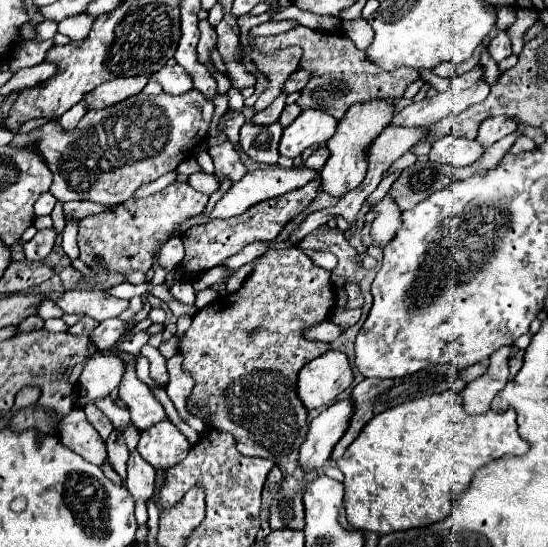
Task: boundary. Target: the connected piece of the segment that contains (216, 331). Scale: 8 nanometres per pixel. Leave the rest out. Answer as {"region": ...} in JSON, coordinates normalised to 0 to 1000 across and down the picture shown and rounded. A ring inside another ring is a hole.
{"region":[[[533,452],[533,455],[515,455],[515,459],[485,459],[471,481],[464,484],[464,495],[445,510],[442,525],[431,532],[431,536],[420,536],[420,539],[409,539],[409,543],[398,543],[391,554],[376,558],[372,565],[365,565],[354,583],[350,583],[350,594],[347,601],[339,605],[339,612],[332,616],[328,623],[328,645],[336,649],[336,678],[343,678],[354,693],[358,693],[358,704],[343,726],[347,737],[354,737],[354,744],[365,744],[372,751],[380,751],[387,762],[383,762],[383,777],[394,781],[394,784],[405,784],[405,788],[416,788],[427,795],[431,803],[431,814],[434,814],[434,824],[442,832],[460,832],[460,835],[482,835],[482,839],[493,839],[511,861],[515,861],[515,887],[511,887],[511,898],[500,905],[496,920],[493,920],[493,967],[544,967],[551,971],[555,967],[555,923],[551,923],[551,890],[562,883],[562,879],[573,879],[580,872],[577,861],[555,861],[551,850],[544,846],[544,824],[547,824],[547,814],[558,806],[558,788],[562,788],[562,777],[558,777],[558,744],[551,740],[551,733],[544,729],[540,722],[540,697],[544,697],[544,678],[551,675],[555,664],[569,660],[573,653],[588,649],[591,642],[599,642],[599,631],[595,627],[577,627],[577,623],[558,623],[551,616],[551,605],[547,601],[558,601],[566,594],[577,594],[577,590],[588,590],[599,583],[599,572],[609,565],[613,558],[613,543],[609,543],[609,525],[602,517],[602,495],[595,492],[584,492],[577,488],[562,466],[555,466],[547,455]]]}

